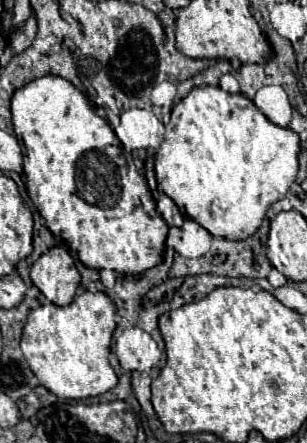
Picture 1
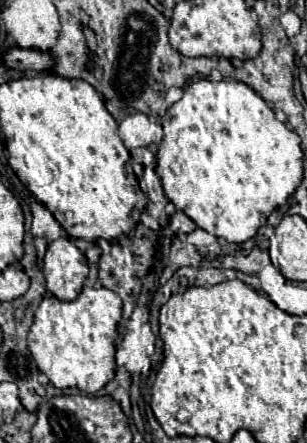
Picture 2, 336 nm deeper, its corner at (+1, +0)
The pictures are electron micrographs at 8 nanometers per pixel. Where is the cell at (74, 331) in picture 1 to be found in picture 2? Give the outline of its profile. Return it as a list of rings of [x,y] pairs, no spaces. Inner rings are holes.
[[[83,288],[79,298],[73,302],[61,302],[47,294],[35,312],[33,326],[27,334],[29,352],[37,368],[49,378],[49,382],[59,388],[77,388],[85,394],[97,394],[115,376],[115,338],[117,322],[121,320],[121,298],[107,288]]]

